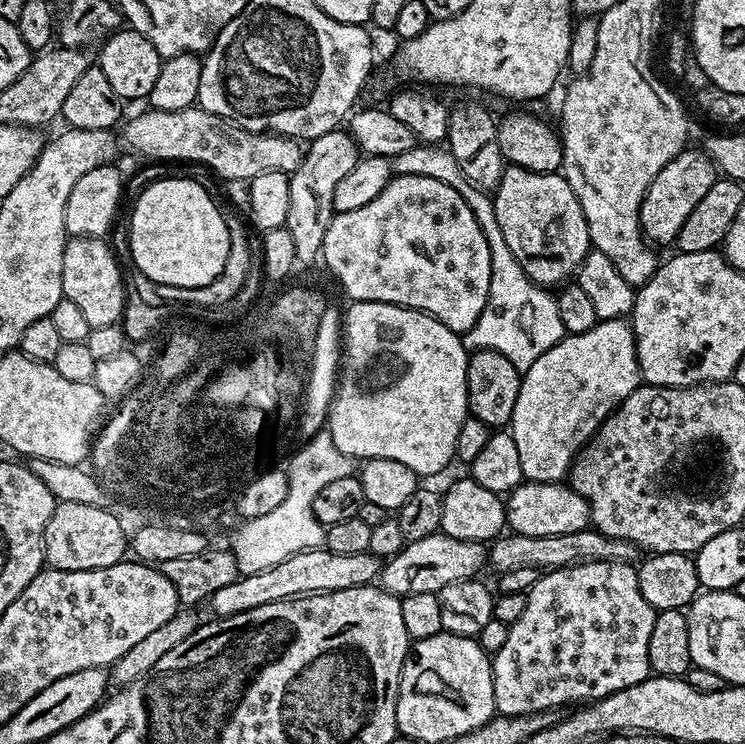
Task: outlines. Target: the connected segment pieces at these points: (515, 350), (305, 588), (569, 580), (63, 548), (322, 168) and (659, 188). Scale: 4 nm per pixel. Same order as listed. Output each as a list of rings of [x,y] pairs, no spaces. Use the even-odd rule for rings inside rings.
[[[418,142],[410,150],[402,150],[402,154],[391,157],[391,162],[393,173],[397,176],[438,178],[438,182],[446,182],[446,186],[450,186],[455,192],[462,194],[466,206],[470,206],[470,210],[474,210],[474,218],[478,218],[478,226],[482,226],[482,234],[486,234],[486,242],[490,246],[490,294],[486,298],[486,310],[482,310],[478,322],[474,322],[470,331],[463,333],[464,347],[468,349],[469,353],[478,350],[494,350],[498,354],[510,358],[510,362],[514,362],[514,366],[521,370],[534,366],[534,361],[542,358],[542,354],[546,354],[546,350],[550,350],[550,346],[554,346],[559,340],[564,339],[566,333],[562,326],[562,318],[558,318],[555,295],[549,289],[534,283],[522,270],[518,258],[514,258],[514,254],[510,254],[510,246],[506,246],[506,238],[502,238],[498,218],[494,218],[492,196],[478,190],[478,186],[474,186],[474,182],[470,182],[470,178],[466,178],[466,174],[462,174],[462,169],[458,167],[454,154],[450,154],[447,147],[440,144]]]
[[[328,547],[308,548],[305,552],[278,562],[278,566],[241,575],[239,580],[230,582],[230,586],[222,586],[222,590],[212,595],[210,607],[216,611],[213,613],[217,617],[233,616],[246,610],[254,610],[254,606],[266,606],[266,602],[291,600],[294,596],[310,596],[318,592],[350,590],[354,586],[373,583],[379,577],[381,567],[380,557],[370,551],[338,554]]]
[[[584,560],[565,568],[545,571],[528,592],[526,610],[518,622],[508,625],[506,643],[491,657],[494,702],[502,716],[530,715],[563,709],[564,704],[580,706],[606,698],[650,675],[650,633],[656,609],[642,598],[637,565],[617,560]]]
[[[82,502],[57,503],[44,535],[47,567],[58,570],[98,570],[121,563],[130,548],[130,536],[127,531],[124,533],[124,528],[125,521],[107,508],[82,506]]]
[[[338,127],[311,141],[307,145],[298,170],[294,170],[289,175],[290,214],[286,227],[290,238],[294,238],[296,258],[301,265],[308,264],[315,256],[317,259],[321,255],[326,230],[336,212],[334,190],[338,190],[338,182],[342,182],[342,178],[346,178],[346,174],[354,170],[360,159],[362,153],[351,131]]]
[[[685,150],[678,153],[670,162],[666,162],[666,166],[662,166],[658,174],[654,174],[654,182],[650,182],[642,198],[640,229],[644,231],[644,239],[656,246],[675,245],[682,226],[686,226],[686,218],[694,214],[694,206],[702,202],[702,197],[710,191],[710,186],[714,186],[717,179],[716,164],[703,150]]]

